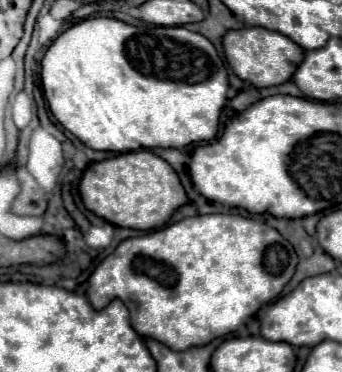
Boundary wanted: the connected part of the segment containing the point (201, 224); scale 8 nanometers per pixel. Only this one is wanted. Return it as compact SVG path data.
M235 214L187 216L145 236L123 240L89 276L87 298L95 310L105 308L115 298L123 300L139 336L155 338L171 350L187 350L189 346L207 344L245 324L263 304L281 294L295 266L297 254L293 246L265 222Z

